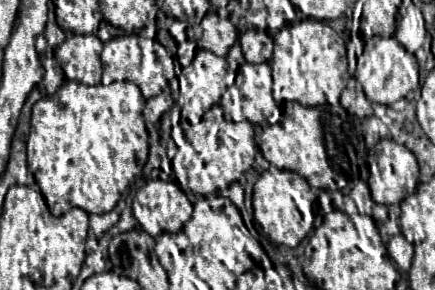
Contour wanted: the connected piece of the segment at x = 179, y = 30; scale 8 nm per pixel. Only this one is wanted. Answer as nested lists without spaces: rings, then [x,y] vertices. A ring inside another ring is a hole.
[[[175,20],[169,28],[170,34],[178,42],[187,40],[188,23],[186,21]]]

